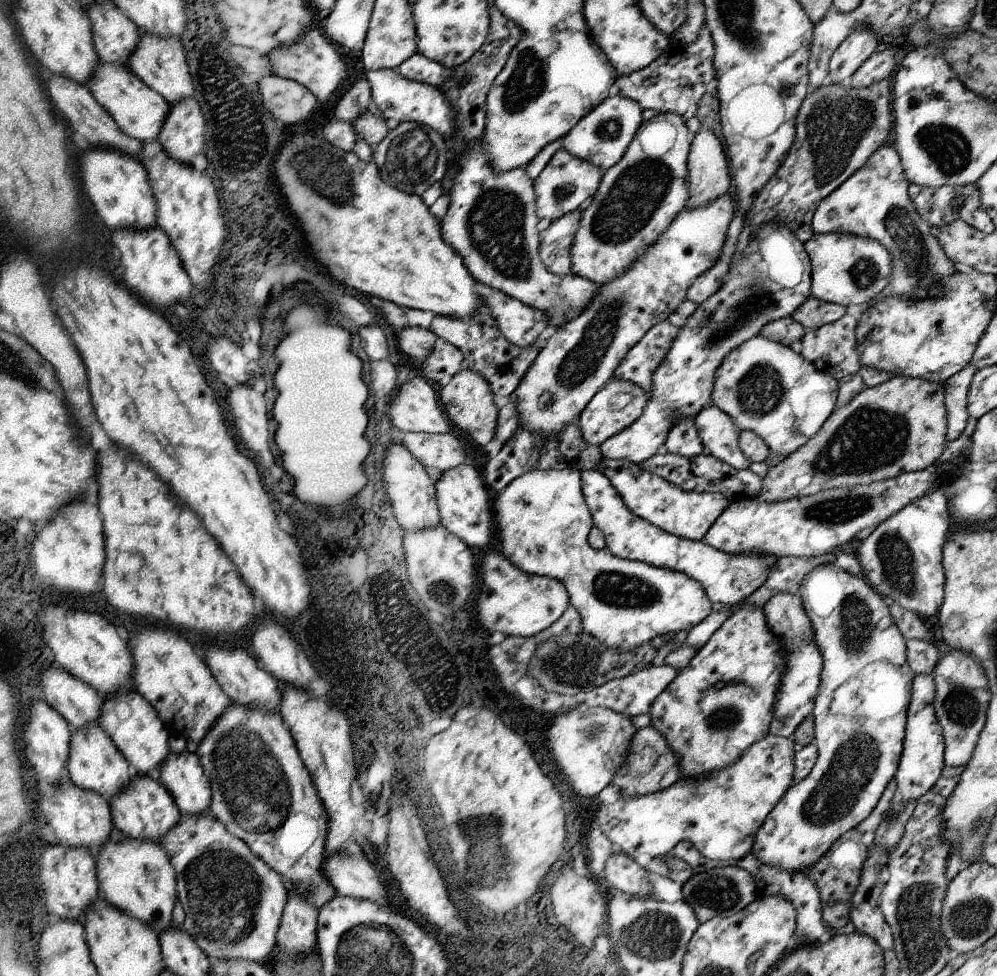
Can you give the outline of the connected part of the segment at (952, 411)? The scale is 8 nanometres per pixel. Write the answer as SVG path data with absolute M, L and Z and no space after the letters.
M965 366L961 372L945 380L945 408L947 408L947 442L959 438L959 434L967 426L967 400L969 400L969 386L973 380L975 368Z

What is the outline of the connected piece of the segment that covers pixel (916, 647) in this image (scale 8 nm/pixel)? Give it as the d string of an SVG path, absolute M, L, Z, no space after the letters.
M907 640L907 664L915 676L931 674L943 654L943 648L925 640Z

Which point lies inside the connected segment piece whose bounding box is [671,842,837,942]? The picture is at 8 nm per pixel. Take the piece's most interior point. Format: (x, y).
(796, 888)

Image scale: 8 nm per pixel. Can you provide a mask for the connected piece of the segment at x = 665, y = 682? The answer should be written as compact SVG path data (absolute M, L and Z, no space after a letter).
M653 664L635 672L635 674L629 674L625 678L615 678L615 680L609 680L607 684L599 686L599 688L593 688L591 692L585 694L585 702L583 702L583 708L607 708L607 710L615 710L617 714L623 714L627 716L629 720L637 714L647 714L649 708L653 706L655 698L679 676L679 672L675 672L673 668L667 668L667 666L661 666L661 668L655 668Z

